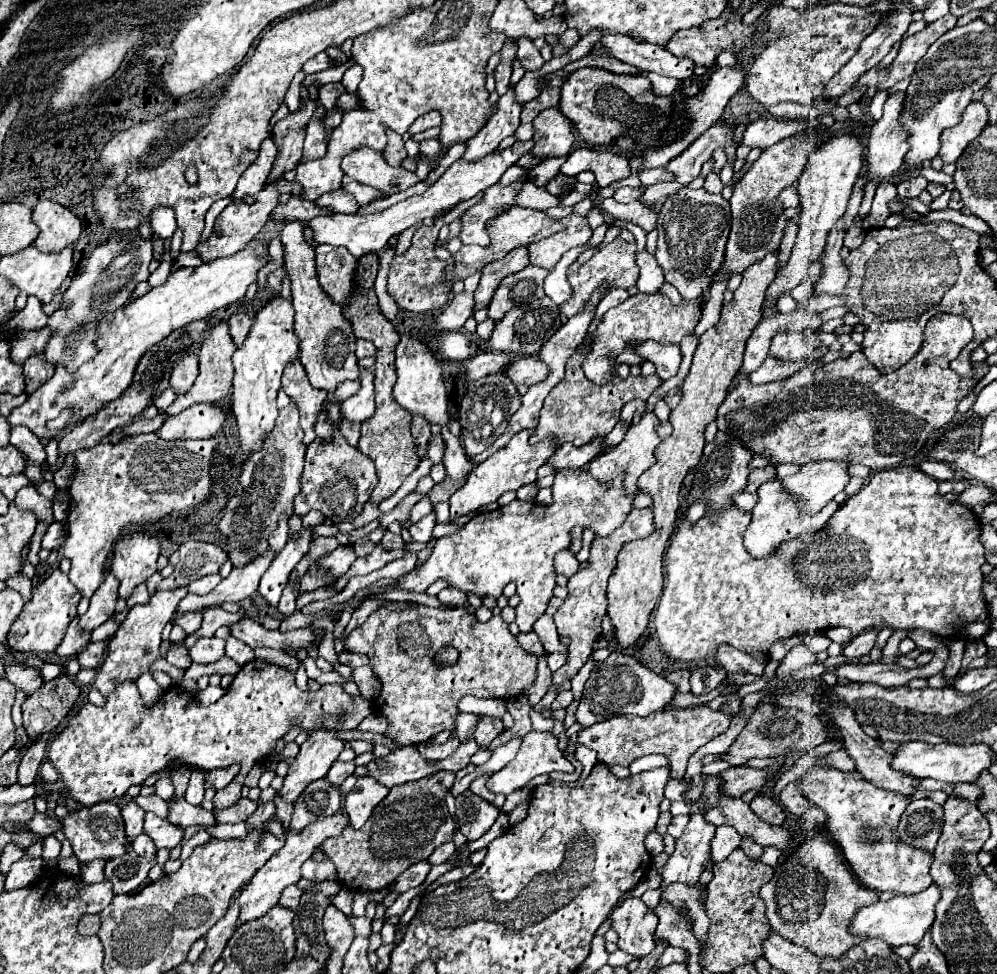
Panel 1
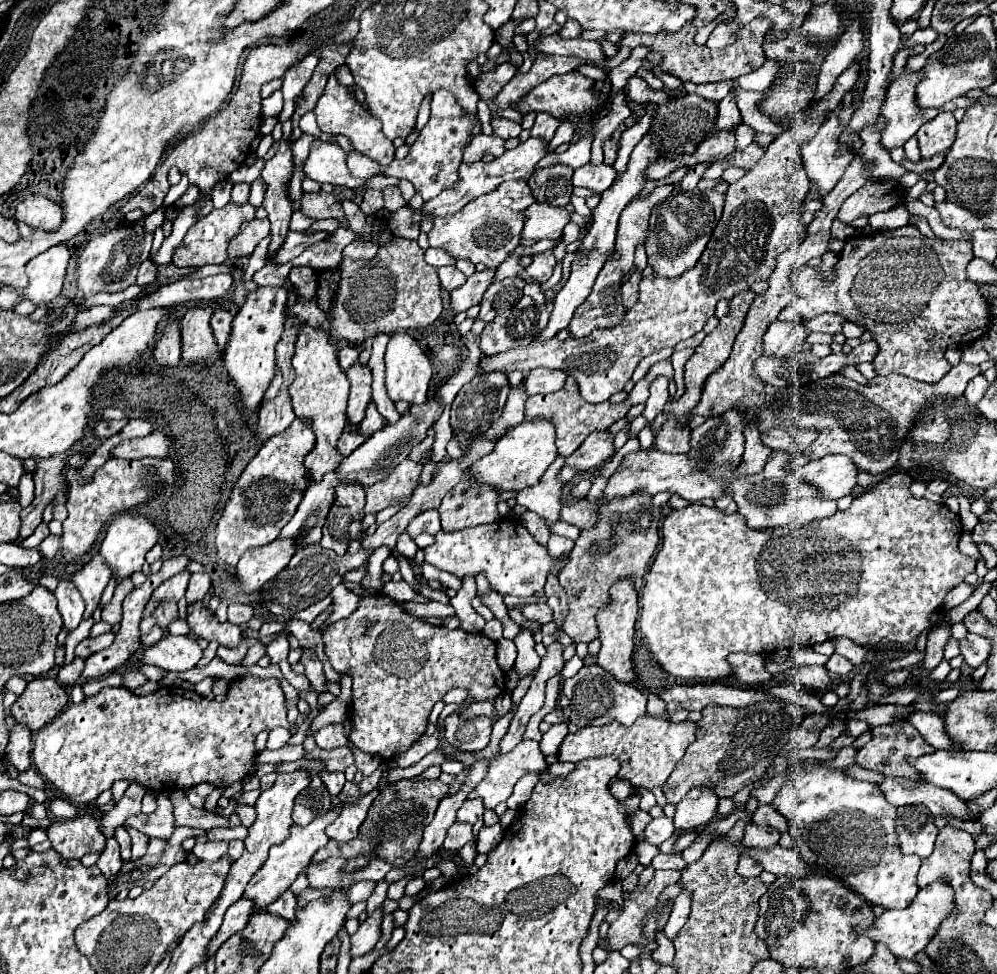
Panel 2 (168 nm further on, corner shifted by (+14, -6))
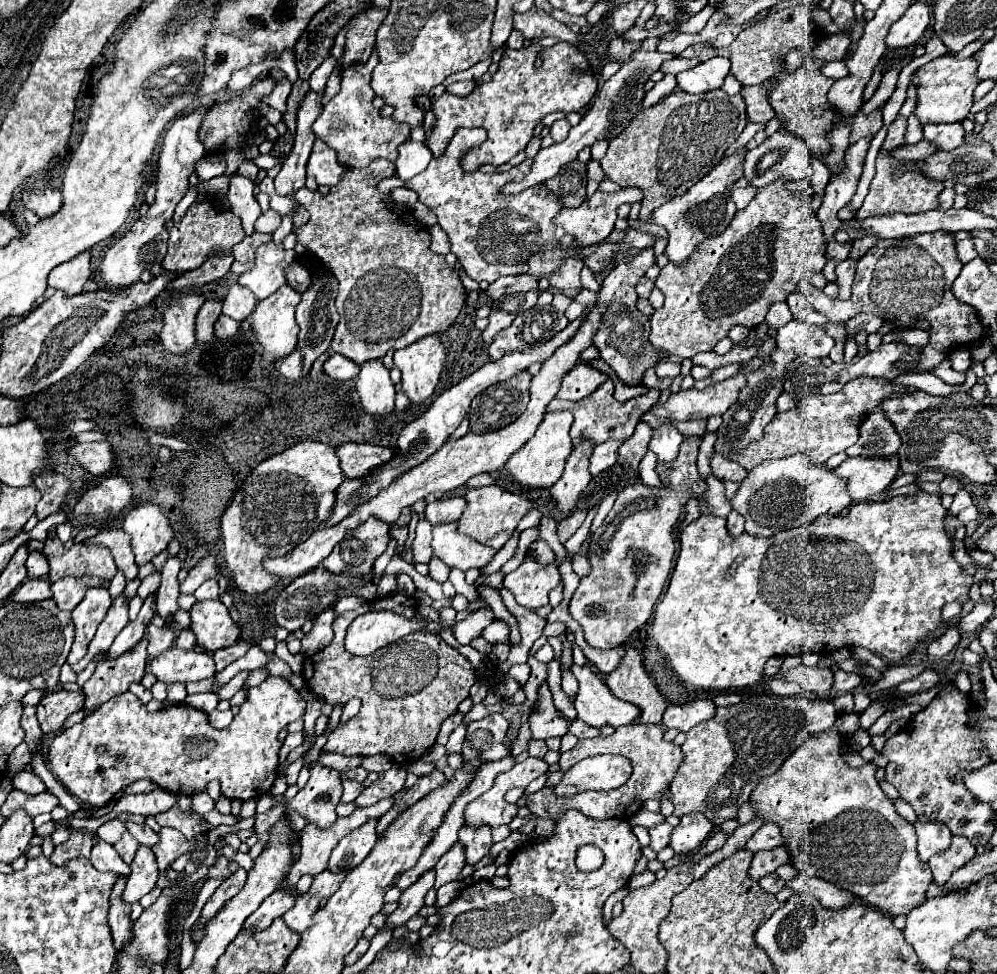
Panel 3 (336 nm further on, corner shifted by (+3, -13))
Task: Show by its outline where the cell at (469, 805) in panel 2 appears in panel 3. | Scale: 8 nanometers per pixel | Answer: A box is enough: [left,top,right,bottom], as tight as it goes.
[459,825,491,865]

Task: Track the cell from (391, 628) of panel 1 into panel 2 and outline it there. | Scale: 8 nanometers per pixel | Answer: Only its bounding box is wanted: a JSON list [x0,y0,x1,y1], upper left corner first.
[324,598,506,760]

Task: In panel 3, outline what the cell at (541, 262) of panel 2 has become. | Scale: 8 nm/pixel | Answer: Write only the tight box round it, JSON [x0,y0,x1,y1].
[549,259,583,299]

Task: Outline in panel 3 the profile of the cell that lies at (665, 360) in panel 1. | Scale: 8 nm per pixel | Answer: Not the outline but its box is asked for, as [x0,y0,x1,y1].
[649,425,683,465]

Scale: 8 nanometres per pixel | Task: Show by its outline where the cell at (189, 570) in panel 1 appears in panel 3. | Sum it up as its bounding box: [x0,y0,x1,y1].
[83,639,147,713]

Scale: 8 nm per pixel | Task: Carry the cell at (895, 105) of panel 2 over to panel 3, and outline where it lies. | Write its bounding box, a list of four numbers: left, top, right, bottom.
[913,53,981,125]

